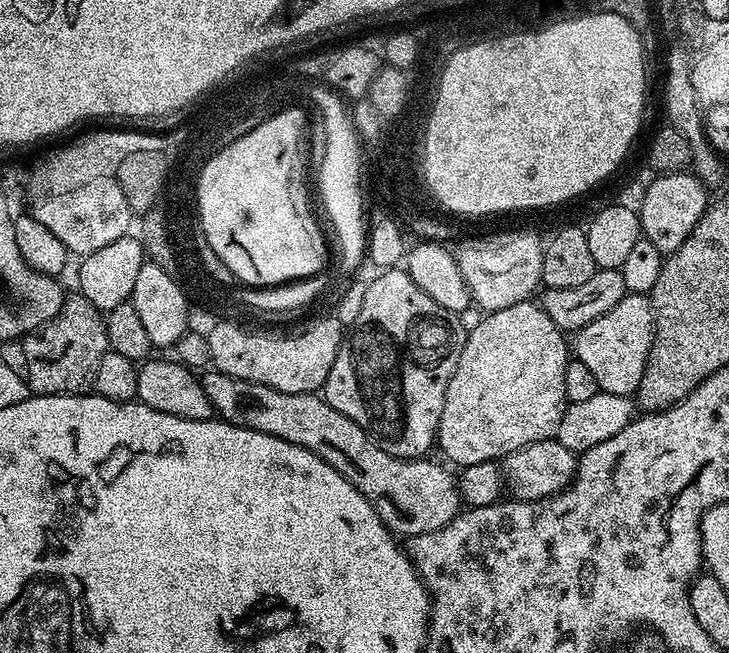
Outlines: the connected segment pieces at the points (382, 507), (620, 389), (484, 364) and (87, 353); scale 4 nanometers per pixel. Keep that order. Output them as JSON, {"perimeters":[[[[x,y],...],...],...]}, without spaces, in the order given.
{"perimeters":[[[[208,370],[199,377],[200,385],[206,390],[206,398],[210,398],[213,413],[227,424],[242,426],[250,430],[258,430],[262,434],[274,434],[274,438],[282,438],[286,442],[294,442],[294,446],[302,446],[318,458],[322,458],[346,482],[350,482],[367,500],[372,503],[374,510],[382,518],[388,531],[400,538],[411,538],[418,534],[426,534],[434,530],[442,530],[451,520],[462,511],[462,493],[454,475],[451,476],[443,463],[435,464],[432,458],[419,460],[403,460],[390,455],[381,444],[369,436],[362,426],[358,426],[346,414],[338,414],[334,406],[324,401],[323,395],[316,392],[283,392],[274,390],[265,384],[250,382],[242,378],[234,378],[230,374],[222,374],[215,370]]],[[[626,294],[618,306],[614,306],[614,310],[606,310],[602,318],[594,318],[590,326],[575,333],[574,356],[575,359],[586,362],[586,367],[594,373],[594,378],[598,378],[601,392],[631,397],[642,382],[655,333],[656,315],[651,299],[644,294]]],[[[527,299],[497,312],[489,312],[483,318],[485,320],[478,321],[473,328],[471,325],[470,331],[464,337],[464,345],[462,346],[462,354],[458,358],[458,366],[446,386],[446,398],[442,406],[440,429],[436,432],[438,448],[444,451],[445,458],[443,457],[443,459],[445,461],[453,460],[454,463],[460,464],[459,466],[481,464],[487,460],[496,462],[503,457],[509,456],[510,453],[522,446],[530,446],[534,442],[553,439],[558,426],[562,422],[562,414],[569,405],[566,398],[566,366],[570,359],[570,344],[569,341],[568,344],[564,341],[567,340],[565,333],[561,332],[558,326],[554,326],[550,314],[546,314],[546,310],[541,308],[539,303]]],[[[83,294],[69,295],[64,301],[62,310],[48,324],[38,332],[23,337],[24,353],[26,354],[26,366],[28,367],[29,389],[38,396],[83,396],[91,393],[96,386],[98,365],[101,364],[104,355],[109,352],[108,339],[106,338],[106,326],[101,309],[94,307],[91,300]]]]}

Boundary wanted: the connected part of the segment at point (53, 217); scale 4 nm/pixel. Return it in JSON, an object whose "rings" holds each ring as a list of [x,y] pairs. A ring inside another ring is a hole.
{"rings":[[[111,175],[108,180],[92,180],[84,184],[84,188],[76,188],[76,192],[57,192],[56,196],[36,196],[36,214],[33,217],[46,230],[51,230],[68,248],[69,253],[83,258],[92,252],[100,252],[102,246],[110,246],[118,238],[129,235],[134,215],[132,207],[126,202],[126,194],[122,194],[122,186]]]}

